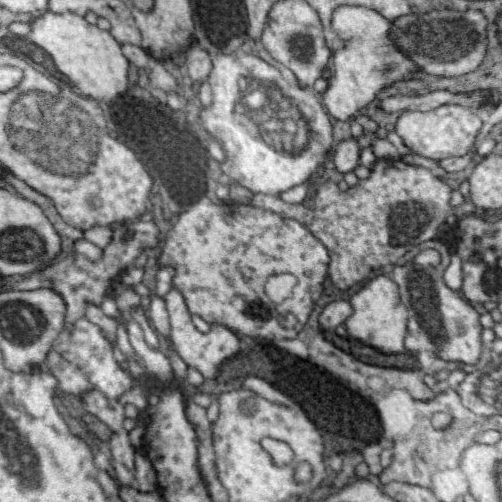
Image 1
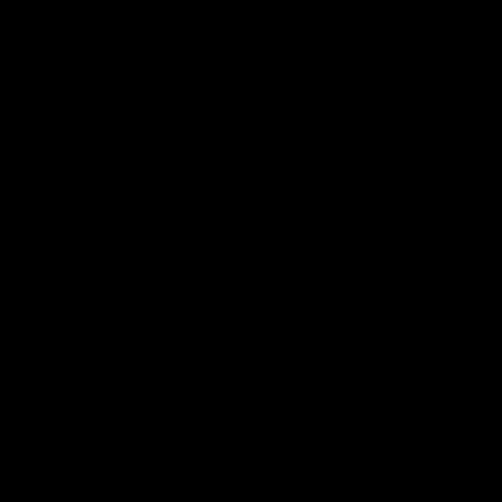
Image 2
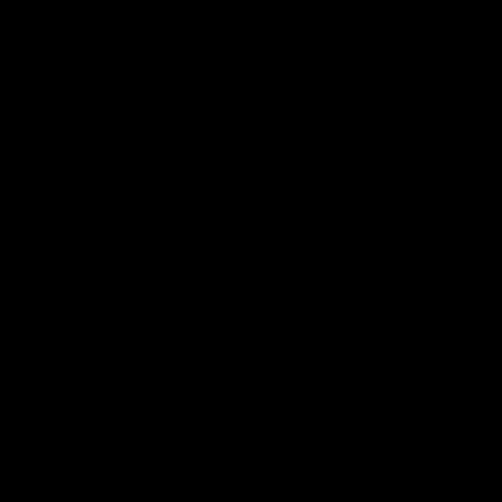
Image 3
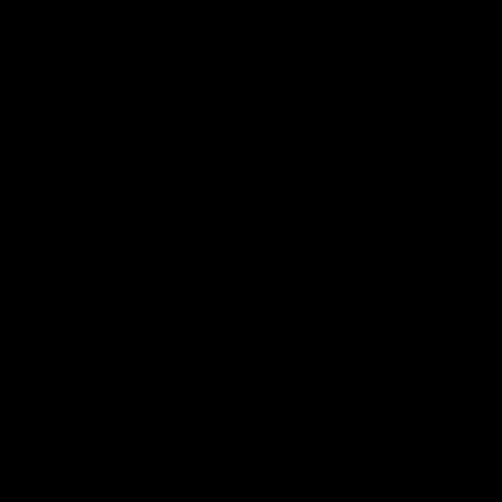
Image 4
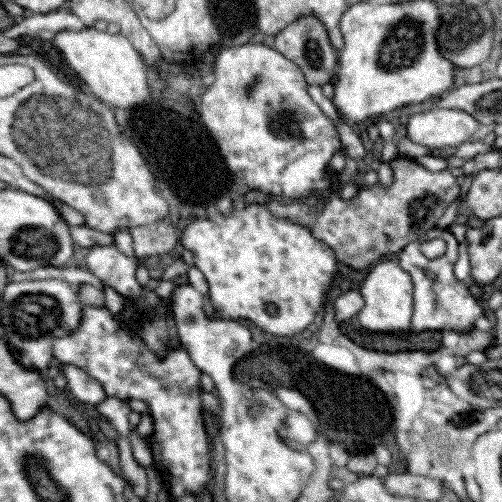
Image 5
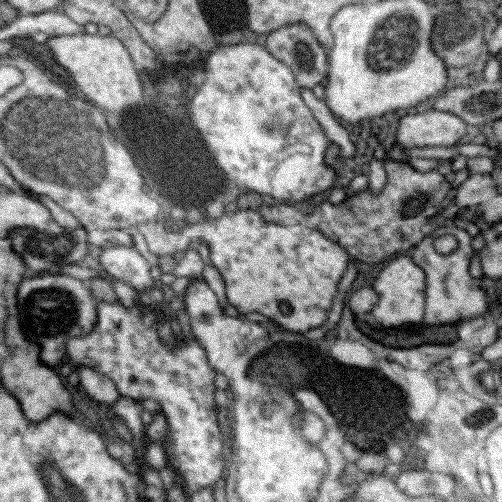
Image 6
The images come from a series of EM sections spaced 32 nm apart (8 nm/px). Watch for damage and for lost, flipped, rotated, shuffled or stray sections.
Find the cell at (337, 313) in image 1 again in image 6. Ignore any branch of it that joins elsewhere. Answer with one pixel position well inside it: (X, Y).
(364, 299)

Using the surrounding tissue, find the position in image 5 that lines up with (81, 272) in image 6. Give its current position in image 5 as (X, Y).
(70, 273)

